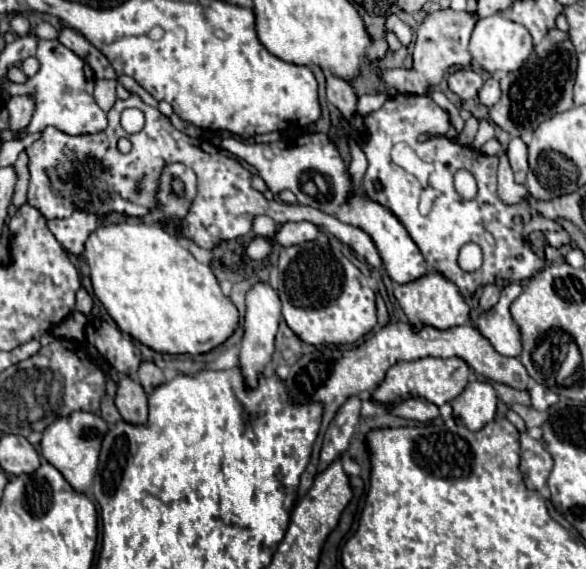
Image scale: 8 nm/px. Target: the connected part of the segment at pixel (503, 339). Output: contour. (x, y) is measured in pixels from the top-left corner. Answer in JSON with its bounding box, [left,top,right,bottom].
[477,284,523,356]

